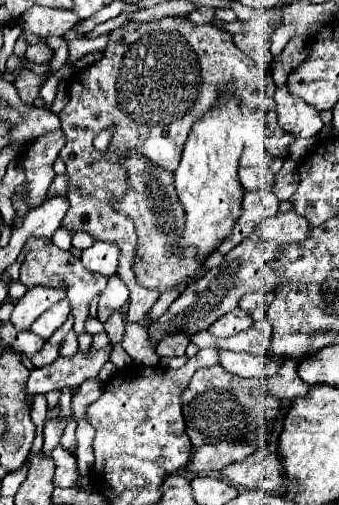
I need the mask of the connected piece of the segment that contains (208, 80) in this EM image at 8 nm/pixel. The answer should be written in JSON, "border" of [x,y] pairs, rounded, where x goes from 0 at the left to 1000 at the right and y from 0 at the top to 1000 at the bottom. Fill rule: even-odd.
{"border":[[[484,34],[454,46],[378,46],[360,57],[342,57],[324,65],[319,93],[301,105],[301,117],[212,145],[201,156],[201,208],[177,220],[177,244],[183,259],[195,267],[195,287],[177,299],[177,315],[195,323],[195,339],[206,347],[206,378],[201,398],[206,414],[183,438],[183,450],[218,453],[218,457],[260,457],[289,477],[336,477],[354,489],[354,517],[348,517],[348,549],[366,552],[366,560],[383,572],[383,600],[378,600],[378,636],[401,640],[437,640],[431,616],[460,600],[472,588],[454,572],[425,572],[413,560],[401,560],[401,541],[389,525],[401,525],[401,453],[378,430],[360,422],[342,422],[330,414],[336,398],[354,398],[366,382],[378,378],[378,339],[354,323],[366,307],[401,299],[425,307],[437,319],[448,319],[460,331],[478,331],[490,339],[513,339],[531,319],[531,303],[543,295],[543,283],[566,259],[566,248],[590,240],[619,216],[637,212],[655,184],[684,184],[708,200],[714,220],[737,216],[785,216],[791,200],[808,200],[808,160],[802,145],[791,137],[755,133],[732,113],[720,113],[714,101],[702,101],[684,85],[684,69],[631,53],[631,50],[584,50],[566,46],[549,34]],[[330,255],[330,279],[324,299],[295,303],[277,291],[277,271],[307,259]]]}

